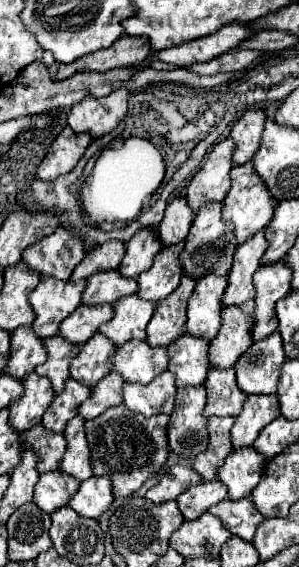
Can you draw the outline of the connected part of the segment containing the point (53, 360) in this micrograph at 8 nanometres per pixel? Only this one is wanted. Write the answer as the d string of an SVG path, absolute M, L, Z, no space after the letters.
M52 336L44 340L48 350L48 360L36 368L40 376L48 376L56 392L62 392L66 380L70 378L70 360L80 352L78 344L70 344L62 336Z

